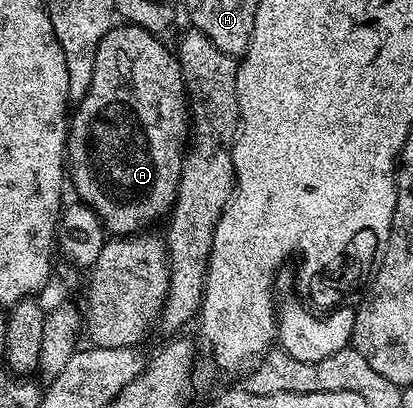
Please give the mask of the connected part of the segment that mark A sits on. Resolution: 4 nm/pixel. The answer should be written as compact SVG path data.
M121 22L114 25L102 37L98 45L98 53L94 61L94 77L90 77L90 89L86 89L84 96L75 104L74 110L70 115L68 124L68 150L66 152L66 175L72 179L72 187L76 190L75 198L79 202L85 203L87 207L92 207L94 213L102 221L105 232L112 237L135 237L141 233L147 232L148 227L155 219L163 220L171 212L173 203L176 202L176 190L178 181L182 173L184 156L186 154L186 144L190 138L190 112L188 110L188 95L184 92L184 82L180 66L176 60L175 54L163 43L163 38L144 28L136 27L132 23Z

